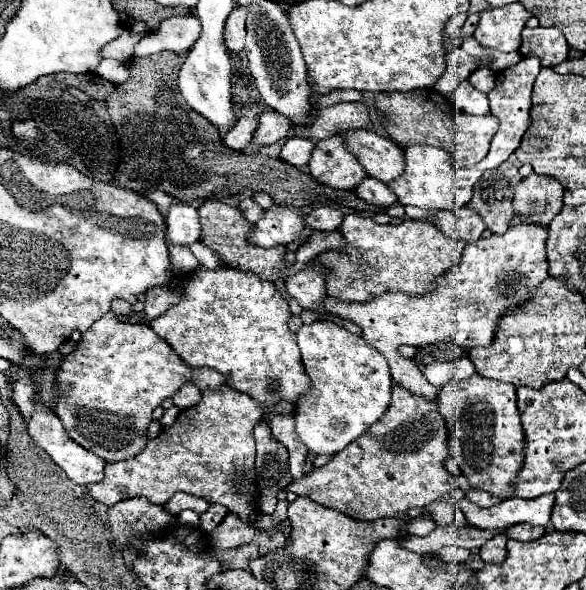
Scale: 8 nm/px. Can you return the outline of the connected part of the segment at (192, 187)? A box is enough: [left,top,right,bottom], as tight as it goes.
[107,51,385,213]

